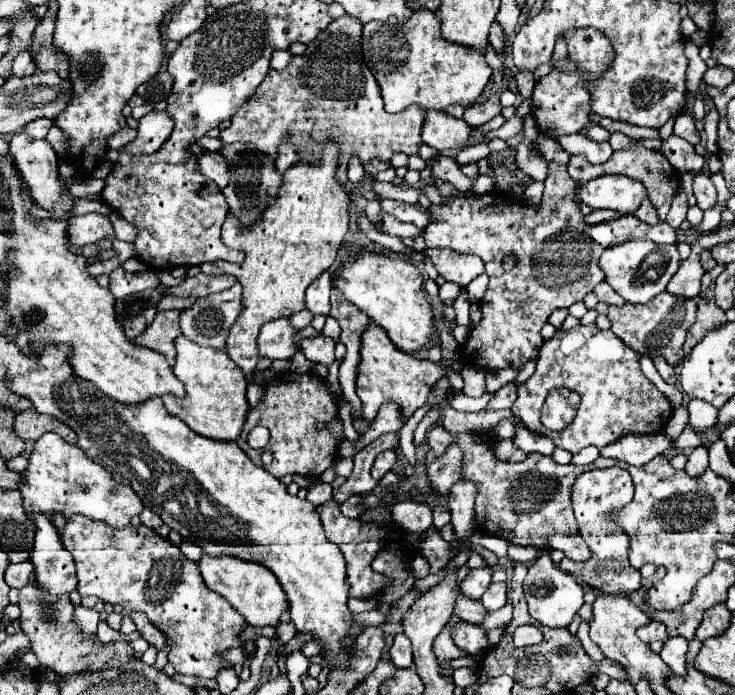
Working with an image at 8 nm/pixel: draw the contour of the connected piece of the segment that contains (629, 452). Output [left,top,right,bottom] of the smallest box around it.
[600,432,674,466]

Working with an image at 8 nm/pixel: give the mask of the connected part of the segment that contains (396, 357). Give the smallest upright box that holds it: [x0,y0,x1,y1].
[356,324,462,422]

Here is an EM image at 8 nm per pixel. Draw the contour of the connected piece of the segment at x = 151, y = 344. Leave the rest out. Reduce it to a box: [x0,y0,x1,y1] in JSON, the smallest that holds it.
[132,296,196,366]

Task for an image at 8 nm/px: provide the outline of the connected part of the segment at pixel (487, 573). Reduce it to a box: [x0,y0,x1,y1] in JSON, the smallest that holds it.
[460,566,492,600]

